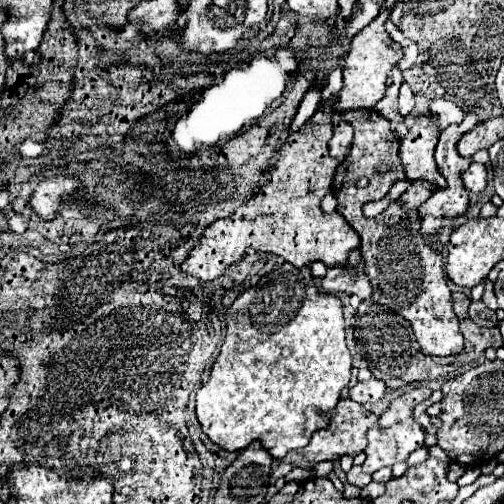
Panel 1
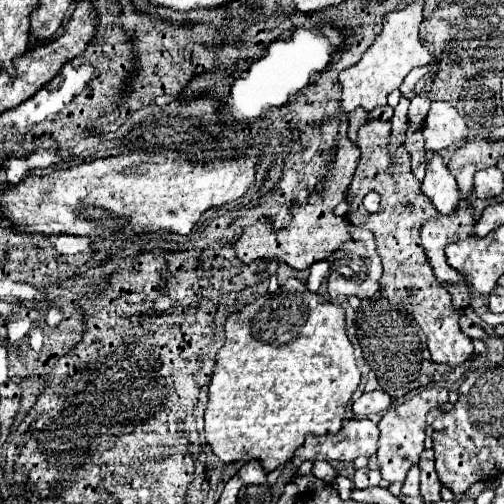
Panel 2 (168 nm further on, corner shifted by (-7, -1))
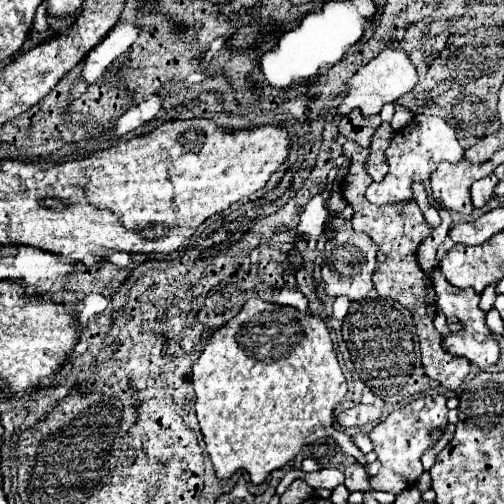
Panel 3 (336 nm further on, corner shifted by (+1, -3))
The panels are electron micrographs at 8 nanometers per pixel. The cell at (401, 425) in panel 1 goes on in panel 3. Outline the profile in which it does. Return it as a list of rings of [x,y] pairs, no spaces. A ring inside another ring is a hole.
[[[430,393],[414,399],[412,403],[406,403],[392,411],[382,423],[378,423],[370,431],[370,439],[374,443],[374,451],[378,455],[378,461],[382,463],[380,471],[370,477],[370,489],[376,491],[388,491],[388,493],[402,493],[404,489],[412,487],[414,481],[420,477],[424,471],[422,467],[422,453],[434,445],[436,441],[430,437],[432,429],[444,429],[448,419],[446,419],[448,407],[446,407],[446,397],[440,393]]]

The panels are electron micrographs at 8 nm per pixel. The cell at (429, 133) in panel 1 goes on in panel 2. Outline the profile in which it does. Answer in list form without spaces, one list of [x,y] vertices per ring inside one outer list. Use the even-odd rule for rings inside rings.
[[[434,155],[432,161],[426,165],[422,191],[432,199],[442,215],[452,215],[452,211],[456,211],[460,203],[460,193],[456,187],[456,179],[452,179],[452,173],[442,163],[440,155]]]

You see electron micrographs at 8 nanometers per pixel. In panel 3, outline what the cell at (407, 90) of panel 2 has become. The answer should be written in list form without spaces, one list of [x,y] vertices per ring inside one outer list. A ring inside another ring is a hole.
[[[395,101],[393,105],[396,112],[392,118],[391,125],[395,131],[398,131],[412,121],[413,114],[408,109],[405,110],[399,101]]]

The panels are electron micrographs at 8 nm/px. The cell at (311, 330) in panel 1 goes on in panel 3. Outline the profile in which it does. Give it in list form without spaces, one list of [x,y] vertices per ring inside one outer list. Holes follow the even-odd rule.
[[[248,299],[234,319],[214,331],[206,349],[194,363],[192,383],[196,391],[194,411],[216,475],[228,479],[238,469],[244,469],[256,485],[274,469],[294,459],[304,445],[332,437],[334,407],[348,393],[346,377],[340,369],[324,319],[314,313],[302,317],[296,307],[288,305],[264,309],[260,299]]]

